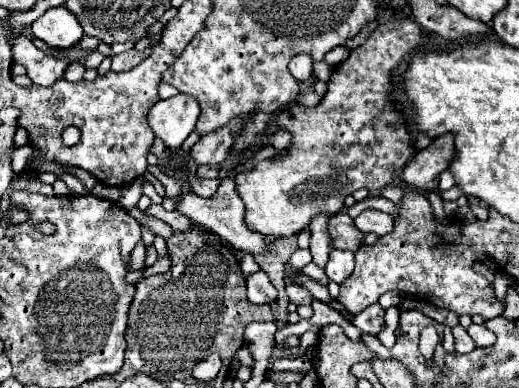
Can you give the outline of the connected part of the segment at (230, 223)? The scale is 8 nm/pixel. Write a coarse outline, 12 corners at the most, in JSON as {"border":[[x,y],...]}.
{"border":[[276,150],[256,155],[221,178],[211,198],[183,192],[175,210],[227,240],[235,250],[267,252],[265,238],[245,228],[235,176]]}

